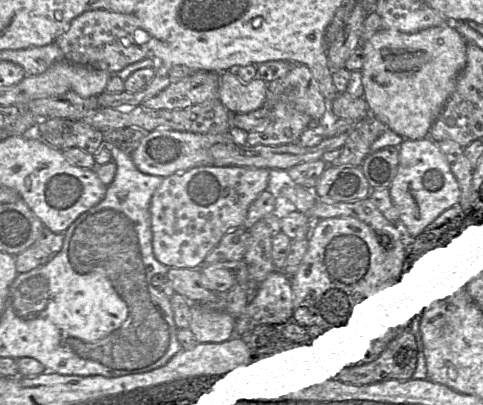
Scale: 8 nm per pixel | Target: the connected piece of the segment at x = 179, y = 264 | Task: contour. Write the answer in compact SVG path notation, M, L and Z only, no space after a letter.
M209 165L194 167L163 178L150 203L155 258L169 268L201 268L207 255L219 244L223 236L230 230L243 226L249 206L267 190L269 175L268 168Z

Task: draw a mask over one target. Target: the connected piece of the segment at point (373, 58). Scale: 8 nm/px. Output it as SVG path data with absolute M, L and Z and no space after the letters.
M446 23L415 33L384 28L364 41L362 48L365 53L365 62L361 70L363 98L369 105L371 115L404 139L427 138L431 126L443 111L456 87L457 79L466 65L467 41L465 38L456 30L453 23Z

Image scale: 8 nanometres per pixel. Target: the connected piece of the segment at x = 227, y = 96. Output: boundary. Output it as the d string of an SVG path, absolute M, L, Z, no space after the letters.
M235 71L220 74L219 100L233 113L247 114L266 105L267 83L260 78L244 83Z

